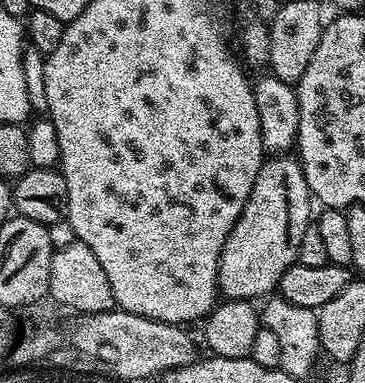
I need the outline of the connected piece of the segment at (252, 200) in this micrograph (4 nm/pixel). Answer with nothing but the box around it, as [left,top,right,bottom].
[217,154,311,302]

